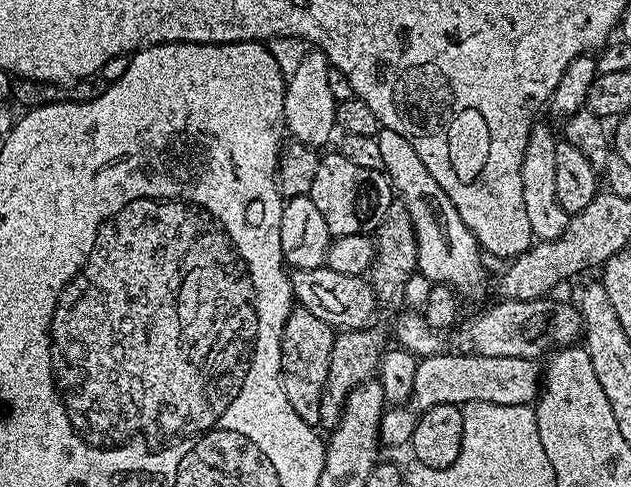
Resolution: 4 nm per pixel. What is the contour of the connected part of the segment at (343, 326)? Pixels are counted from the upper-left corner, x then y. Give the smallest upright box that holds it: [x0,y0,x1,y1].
[291,265,379,331]

